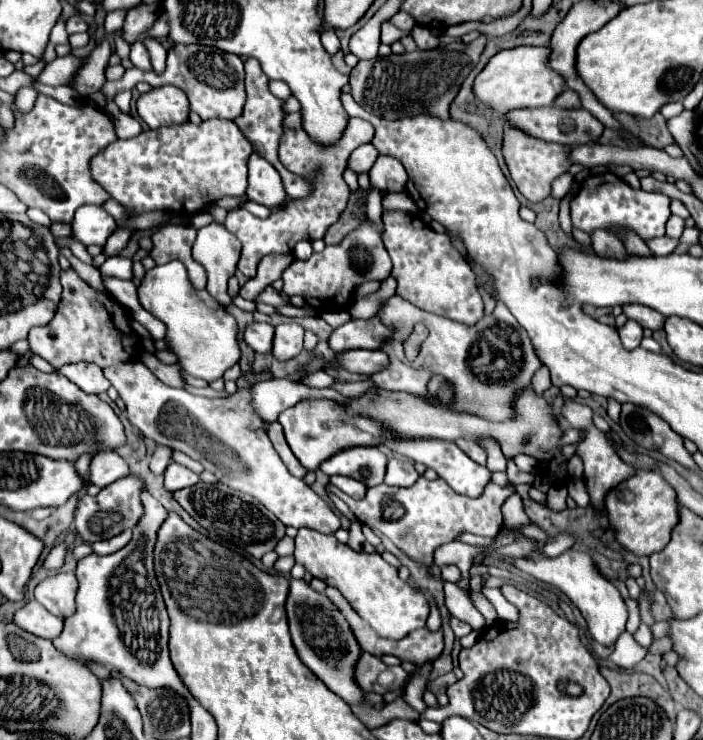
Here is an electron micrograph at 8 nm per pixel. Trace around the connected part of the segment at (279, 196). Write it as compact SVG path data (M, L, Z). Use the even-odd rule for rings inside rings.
M253 153L249 159L249 187L247 201L261 203L269 209L277 209L287 201L281 175L261 155Z

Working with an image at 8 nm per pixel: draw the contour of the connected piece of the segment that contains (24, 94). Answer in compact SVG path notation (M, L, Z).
M21 87L19 93L17 93L17 99L15 99L13 107L15 107L19 113L27 113L27 111L31 111L31 107L35 105L35 97L37 97L35 89L31 89L31 87Z

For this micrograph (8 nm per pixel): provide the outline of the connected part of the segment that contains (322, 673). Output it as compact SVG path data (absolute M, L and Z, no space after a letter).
M291 579L289 595L287 595L287 617L293 645L301 657L301 661L343 701L349 705L365 703L365 693L355 683L355 663L363 653L359 641L355 639L345 615L327 599L327 595L317 593L309 583L303 579Z

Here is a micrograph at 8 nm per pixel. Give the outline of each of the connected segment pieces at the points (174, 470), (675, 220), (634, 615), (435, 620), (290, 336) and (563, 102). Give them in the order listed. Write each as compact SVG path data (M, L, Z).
M175 461L165 469L165 487L169 491L179 491L179 489L191 487L195 483L199 483L199 475Z
M671 215L669 221L667 221L667 235L679 239L681 233L683 233L683 229L685 229L685 219L681 219L677 215Z
M630 597L625 599L625 603L628 609L626 630L633 635L641 624L639 606L638 602L634 599L631 599Z
M425 593L425 595L427 595L427 599L429 599L429 607L431 607L429 619L427 619L427 627L429 627L431 631L437 631L437 629L441 627L441 613L439 613L439 609L437 609L435 599L433 599L429 593Z
M283 323L275 327L275 339L271 355L277 361L289 361L303 351L303 333L305 329L297 323Z
M565 89L565 91L555 99L553 105L559 107L559 109L577 109L577 107L581 107L581 101L579 101L579 97L577 97L575 91Z

